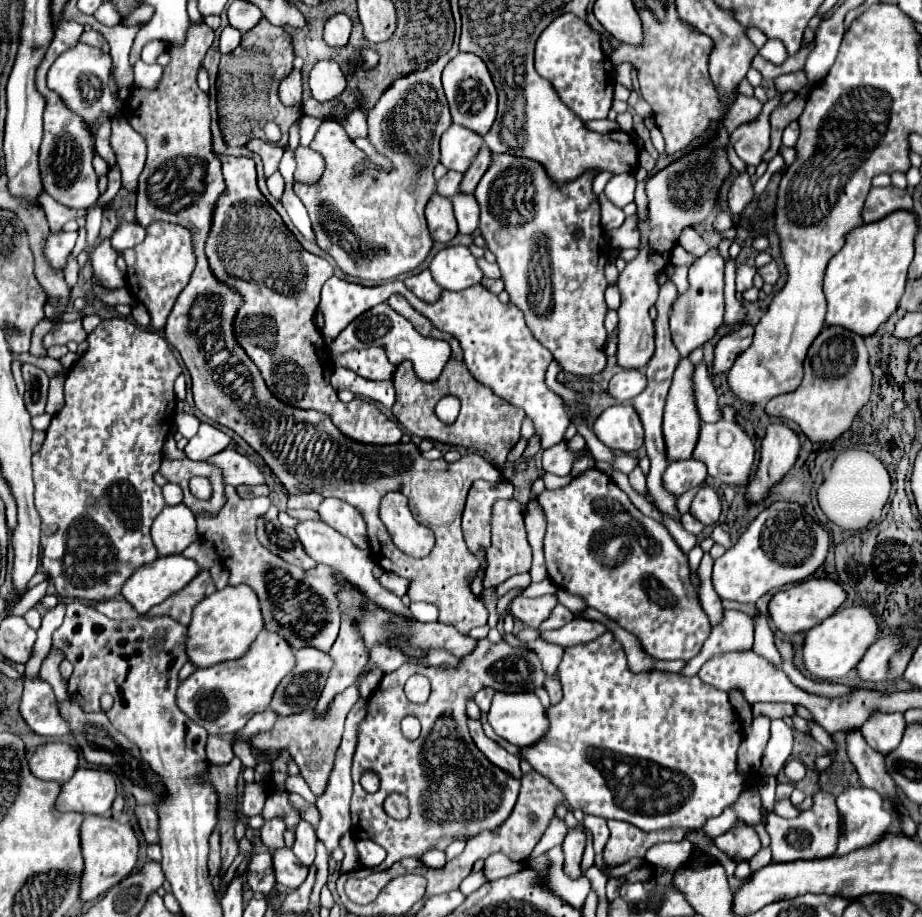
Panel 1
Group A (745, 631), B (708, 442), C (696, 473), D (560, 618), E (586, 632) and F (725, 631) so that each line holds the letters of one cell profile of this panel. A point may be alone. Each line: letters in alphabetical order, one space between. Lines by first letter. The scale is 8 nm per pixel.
A F
B
C
D
E

